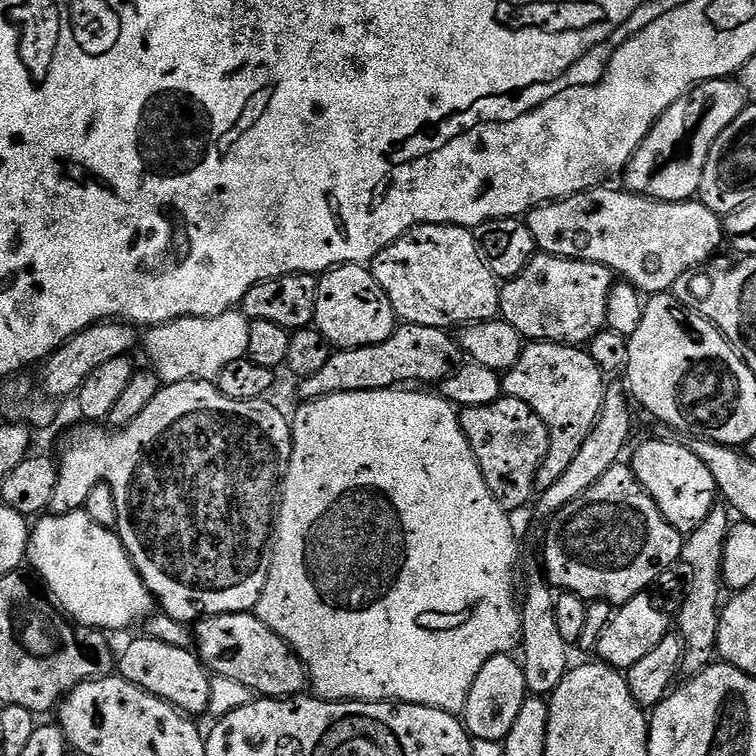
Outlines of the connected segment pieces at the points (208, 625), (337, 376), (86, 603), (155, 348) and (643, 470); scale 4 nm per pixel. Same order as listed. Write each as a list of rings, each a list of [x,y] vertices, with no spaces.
[[[252,612],[205,616],[203,620],[195,621],[194,651],[209,673],[226,680],[234,680],[264,698],[299,696],[310,684],[308,670],[304,663],[296,657],[296,651],[281,636],[274,634],[274,630],[270,630],[270,626],[266,626],[266,622],[259,620]]]
[[[401,323],[392,336],[386,338],[386,342],[333,351],[332,357],[326,366],[322,366],[322,370],[318,370],[318,374],[299,381],[299,399],[307,402],[339,392],[395,389],[397,386],[411,385],[408,384],[411,380],[416,386],[436,386],[440,381],[456,375],[465,363],[464,349],[455,335],[442,328]]]
[[[83,510],[41,515],[31,529],[26,560],[29,565],[32,563],[33,570],[37,572],[35,575],[42,584],[44,579],[43,587],[50,593],[51,599],[77,625],[85,624],[88,630],[128,628],[131,624],[139,625],[153,615],[154,598],[148,593],[148,587],[132,565],[119,535],[113,529],[98,526],[98,522],[94,522],[94,518],[90,518]]]
[[[233,310],[217,316],[183,316],[169,324],[158,324],[147,329],[142,336],[142,352],[148,355],[151,371],[164,384],[177,384],[187,380],[215,381],[221,368],[230,366],[248,355],[250,321],[243,312]]]
[[[648,440],[645,444],[637,446],[636,453],[633,454],[632,460],[630,459],[630,467],[638,478],[638,482],[646,490],[646,494],[650,494],[650,498],[654,498],[658,510],[662,510],[666,522],[670,522],[670,526],[674,526],[681,534],[687,534],[698,530],[698,526],[702,526],[702,522],[706,522],[710,510],[717,507],[718,493],[714,474],[710,474],[710,470],[706,470],[706,462],[702,462],[702,458],[698,458],[698,454],[690,451],[687,443],[680,443],[671,444],[668,440]]]

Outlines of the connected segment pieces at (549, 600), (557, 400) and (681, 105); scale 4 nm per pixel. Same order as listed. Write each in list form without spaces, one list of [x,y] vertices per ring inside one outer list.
[[[537,570],[528,576],[528,585],[522,588],[522,603],[519,605],[520,621],[522,622],[522,634],[520,635],[520,648],[522,663],[524,665],[524,677],[529,693],[536,698],[548,698],[554,690],[558,690],[558,682],[568,672],[570,661],[568,652],[570,645],[562,633],[558,631],[558,625],[554,610],[556,609],[556,596],[551,584],[548,583],[545,573]]]
[[[529,343],[521,351],[518,362],[514,362],[512,369],[503,373],[503,395],[526,402],[526,406],[530,406],[530,410],[534,410],[534,414],[538,414],[538,418],[542,418],[542,422],[548,427],[548,453],[536,475],[537,489],[554,486],[554,482],[558,482],[558,478],[562,478],[562,474],[570,470],[570,462],[574,462],[578,450],[582,450],[582,442],[586,442],[586,438],[594,430],[596,419],[602,410],[605,387],[605,373],[601,372],[592,355],[583,347],[570,344]]]
[[[735,79],[706,80],[688,91],[674,106],[670,106],[660,115],[658,122],[646,134],[644,141],[638,146],[638,150],[630,158],[630,162],[624,167],[622,179],[623,187],[637,196],[648,196],[651,200],[662,202],[678,202],[679,200],[691,200],[699,193],[702,182],[702,170],[706,170],[706,158],[710,158],[710,146],[718,142],[718,134],[738,118],[746,107],[746,93]]]

